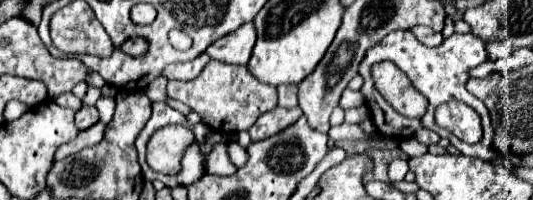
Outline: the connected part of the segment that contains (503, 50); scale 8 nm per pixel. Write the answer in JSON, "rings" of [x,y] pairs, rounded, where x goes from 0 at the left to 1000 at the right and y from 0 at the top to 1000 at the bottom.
{"rings":[[[959,200],[917,205],[910,210],[910,240],[917,260],[917,300],[932,300],[940,280],[955,280],[964,255]]]}

